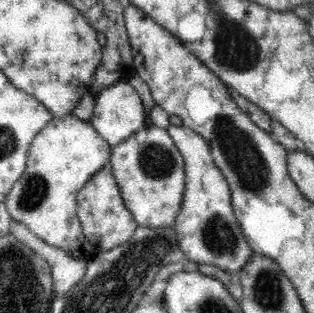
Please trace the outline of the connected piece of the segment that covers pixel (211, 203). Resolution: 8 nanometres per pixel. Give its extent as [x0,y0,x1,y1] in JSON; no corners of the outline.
[166,125,254,273]

